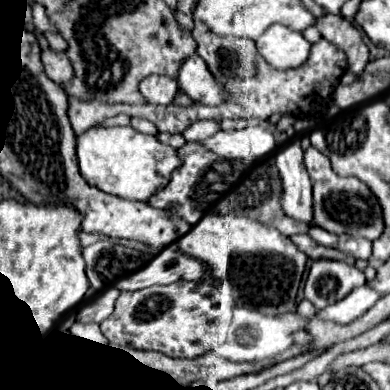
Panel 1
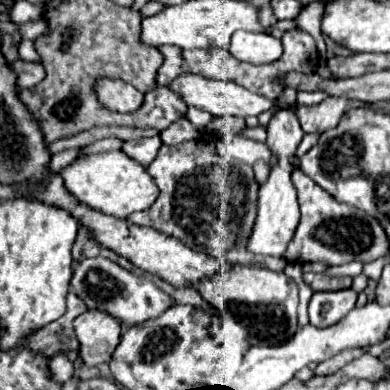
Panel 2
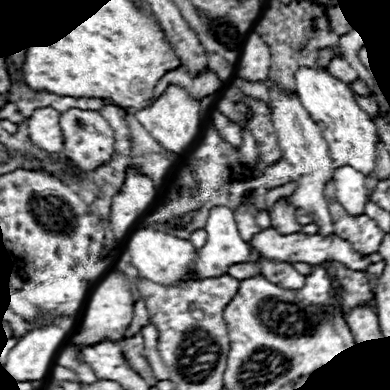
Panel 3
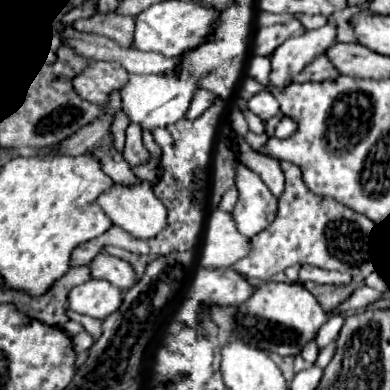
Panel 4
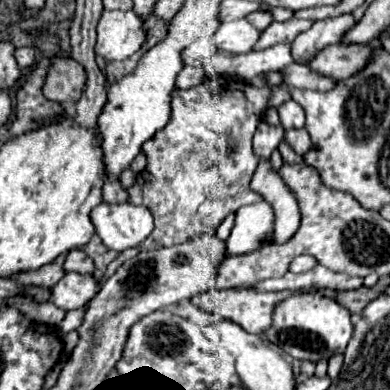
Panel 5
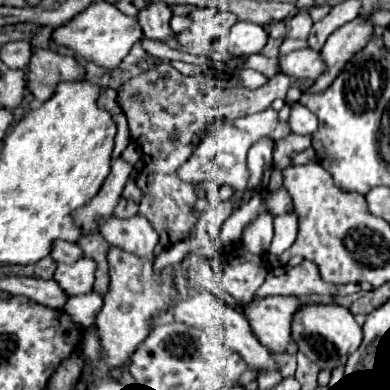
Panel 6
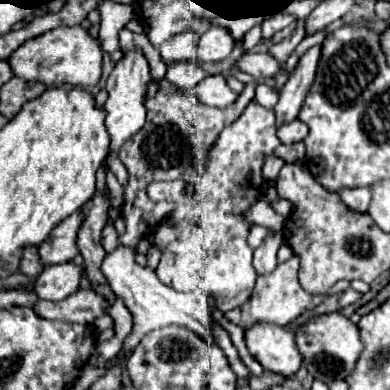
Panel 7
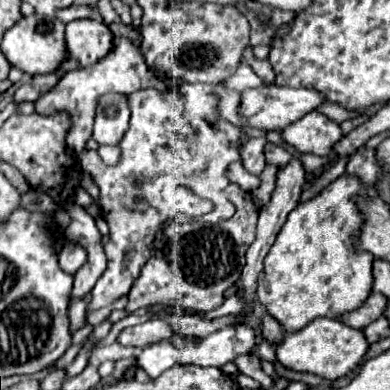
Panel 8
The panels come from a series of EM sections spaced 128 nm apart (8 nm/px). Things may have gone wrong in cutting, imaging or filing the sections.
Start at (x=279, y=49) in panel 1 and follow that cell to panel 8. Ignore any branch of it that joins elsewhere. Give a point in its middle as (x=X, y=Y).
(x=156, y=358)

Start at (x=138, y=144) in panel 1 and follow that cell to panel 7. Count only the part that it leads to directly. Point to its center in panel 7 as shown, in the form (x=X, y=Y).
(x=153, y=305)

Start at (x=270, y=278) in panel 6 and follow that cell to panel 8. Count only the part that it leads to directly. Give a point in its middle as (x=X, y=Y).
(x=123, y=70)

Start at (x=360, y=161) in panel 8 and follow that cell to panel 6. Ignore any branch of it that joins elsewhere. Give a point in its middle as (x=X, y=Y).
(x=63, y=251)

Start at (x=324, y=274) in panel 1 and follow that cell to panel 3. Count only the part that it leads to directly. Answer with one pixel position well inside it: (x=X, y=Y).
(x=106, y=359)

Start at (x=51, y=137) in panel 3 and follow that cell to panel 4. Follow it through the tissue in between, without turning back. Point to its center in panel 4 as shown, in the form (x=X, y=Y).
(x=97, y=299)

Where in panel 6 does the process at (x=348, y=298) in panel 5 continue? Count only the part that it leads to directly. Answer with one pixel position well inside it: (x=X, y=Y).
(x=377, y=297)

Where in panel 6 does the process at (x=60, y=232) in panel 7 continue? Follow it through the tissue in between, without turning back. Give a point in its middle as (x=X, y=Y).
(x=102, y=207)

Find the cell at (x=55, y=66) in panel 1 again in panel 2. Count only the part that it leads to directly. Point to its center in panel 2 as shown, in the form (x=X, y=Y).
(x=30, y=74)

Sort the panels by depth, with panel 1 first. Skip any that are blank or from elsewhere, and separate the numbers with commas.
1, 2, 3, 4, 5, 6, 7, 8

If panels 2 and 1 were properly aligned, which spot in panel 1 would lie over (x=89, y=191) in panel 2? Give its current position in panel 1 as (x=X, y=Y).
(x=104, y=175)

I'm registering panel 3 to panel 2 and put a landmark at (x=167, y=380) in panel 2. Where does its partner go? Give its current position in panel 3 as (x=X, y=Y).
(x=17, y=231)

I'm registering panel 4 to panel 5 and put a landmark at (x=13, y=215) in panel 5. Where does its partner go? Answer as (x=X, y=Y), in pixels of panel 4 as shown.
(x=22, y=209)

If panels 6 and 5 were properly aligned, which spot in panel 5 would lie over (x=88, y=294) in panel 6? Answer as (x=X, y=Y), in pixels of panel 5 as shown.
(x=86, y=293)

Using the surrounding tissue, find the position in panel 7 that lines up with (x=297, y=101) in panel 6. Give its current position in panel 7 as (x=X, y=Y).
(x=276, y=108)

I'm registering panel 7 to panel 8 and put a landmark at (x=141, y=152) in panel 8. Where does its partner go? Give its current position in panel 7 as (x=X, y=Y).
(x=235, y=248)

